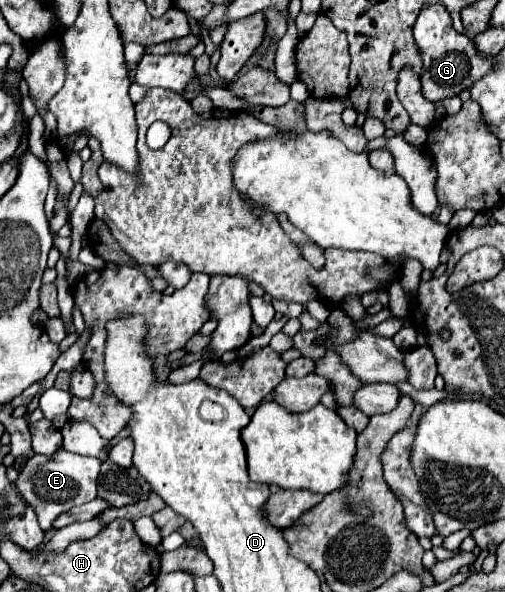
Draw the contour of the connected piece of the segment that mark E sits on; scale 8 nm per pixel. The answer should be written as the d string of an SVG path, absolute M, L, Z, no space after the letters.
M58 447L52 455L32 455L22 465L16 487L26 499L30 507L76 507L92 501L98 495L98 477L100 471L100 459L76 455L66 451L64 447Z

